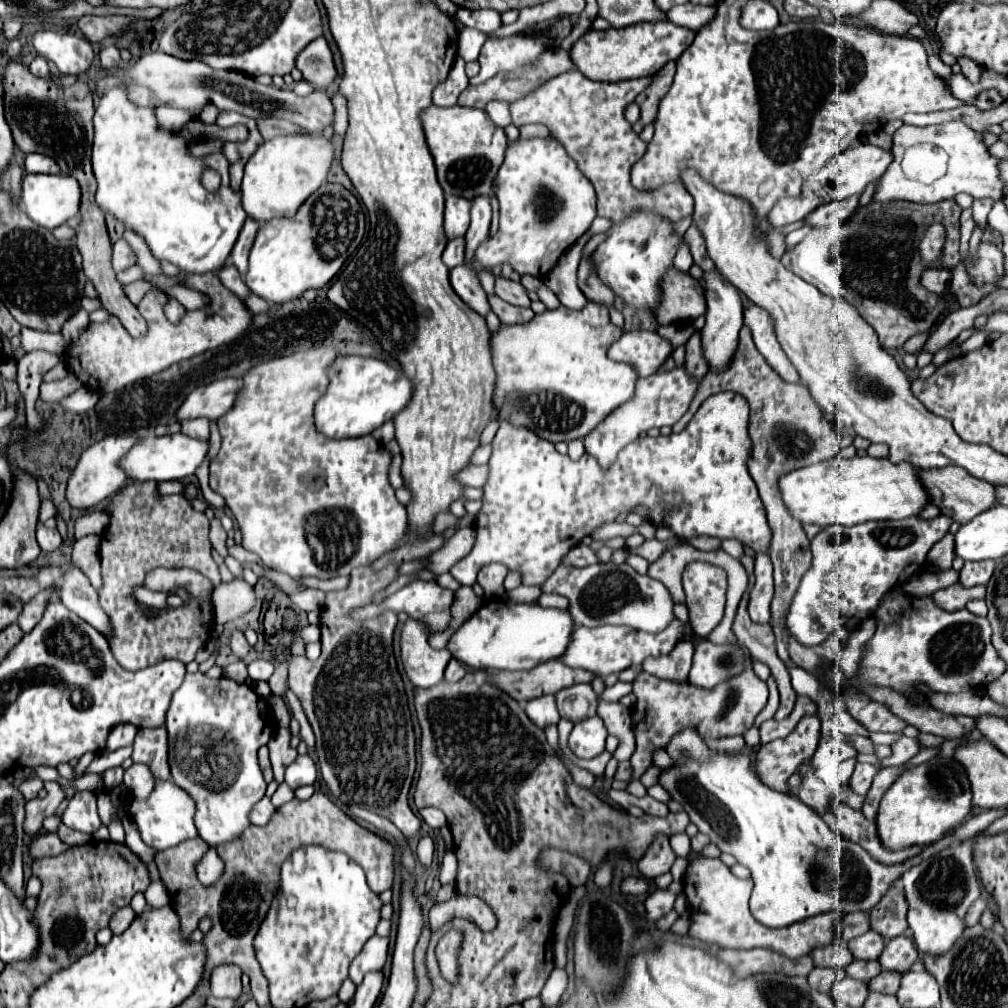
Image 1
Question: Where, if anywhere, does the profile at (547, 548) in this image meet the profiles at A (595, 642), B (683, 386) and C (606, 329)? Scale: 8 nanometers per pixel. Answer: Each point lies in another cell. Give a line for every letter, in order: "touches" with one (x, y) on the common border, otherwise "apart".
A: apart
B: touches (615, 459)
C: touches (530, 429)

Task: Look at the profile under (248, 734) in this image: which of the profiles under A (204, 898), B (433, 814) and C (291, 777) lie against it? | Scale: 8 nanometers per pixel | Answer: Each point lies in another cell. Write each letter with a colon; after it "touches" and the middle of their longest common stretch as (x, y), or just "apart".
A: touches (236, 838)
B: apart
C: apart

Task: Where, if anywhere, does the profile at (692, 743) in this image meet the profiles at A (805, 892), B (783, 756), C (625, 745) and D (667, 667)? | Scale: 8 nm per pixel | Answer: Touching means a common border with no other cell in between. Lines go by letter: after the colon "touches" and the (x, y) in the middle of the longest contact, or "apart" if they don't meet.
A: touches (691, 754)
B: apart
C: apart
D: apart

